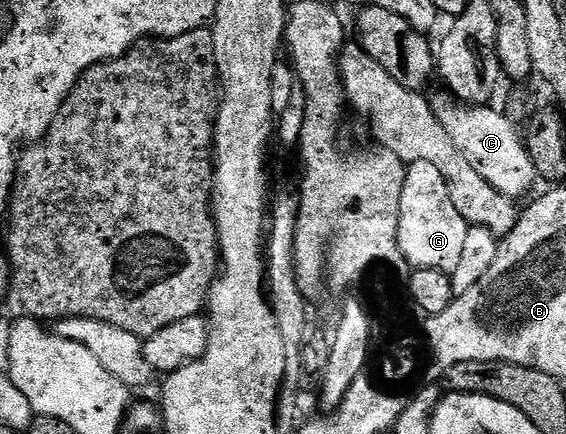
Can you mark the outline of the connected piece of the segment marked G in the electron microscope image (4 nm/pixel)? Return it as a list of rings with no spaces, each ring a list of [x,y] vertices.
[[[423,160],[411,163],[403,188],[398,232],[404,262],[417,270],[456,270],[462,260],[462,252],[470,245],[468,233],[469,224],[462,212],[454,208],[454,200],[442,172],[438,172],[434,164],[425,164]]]

